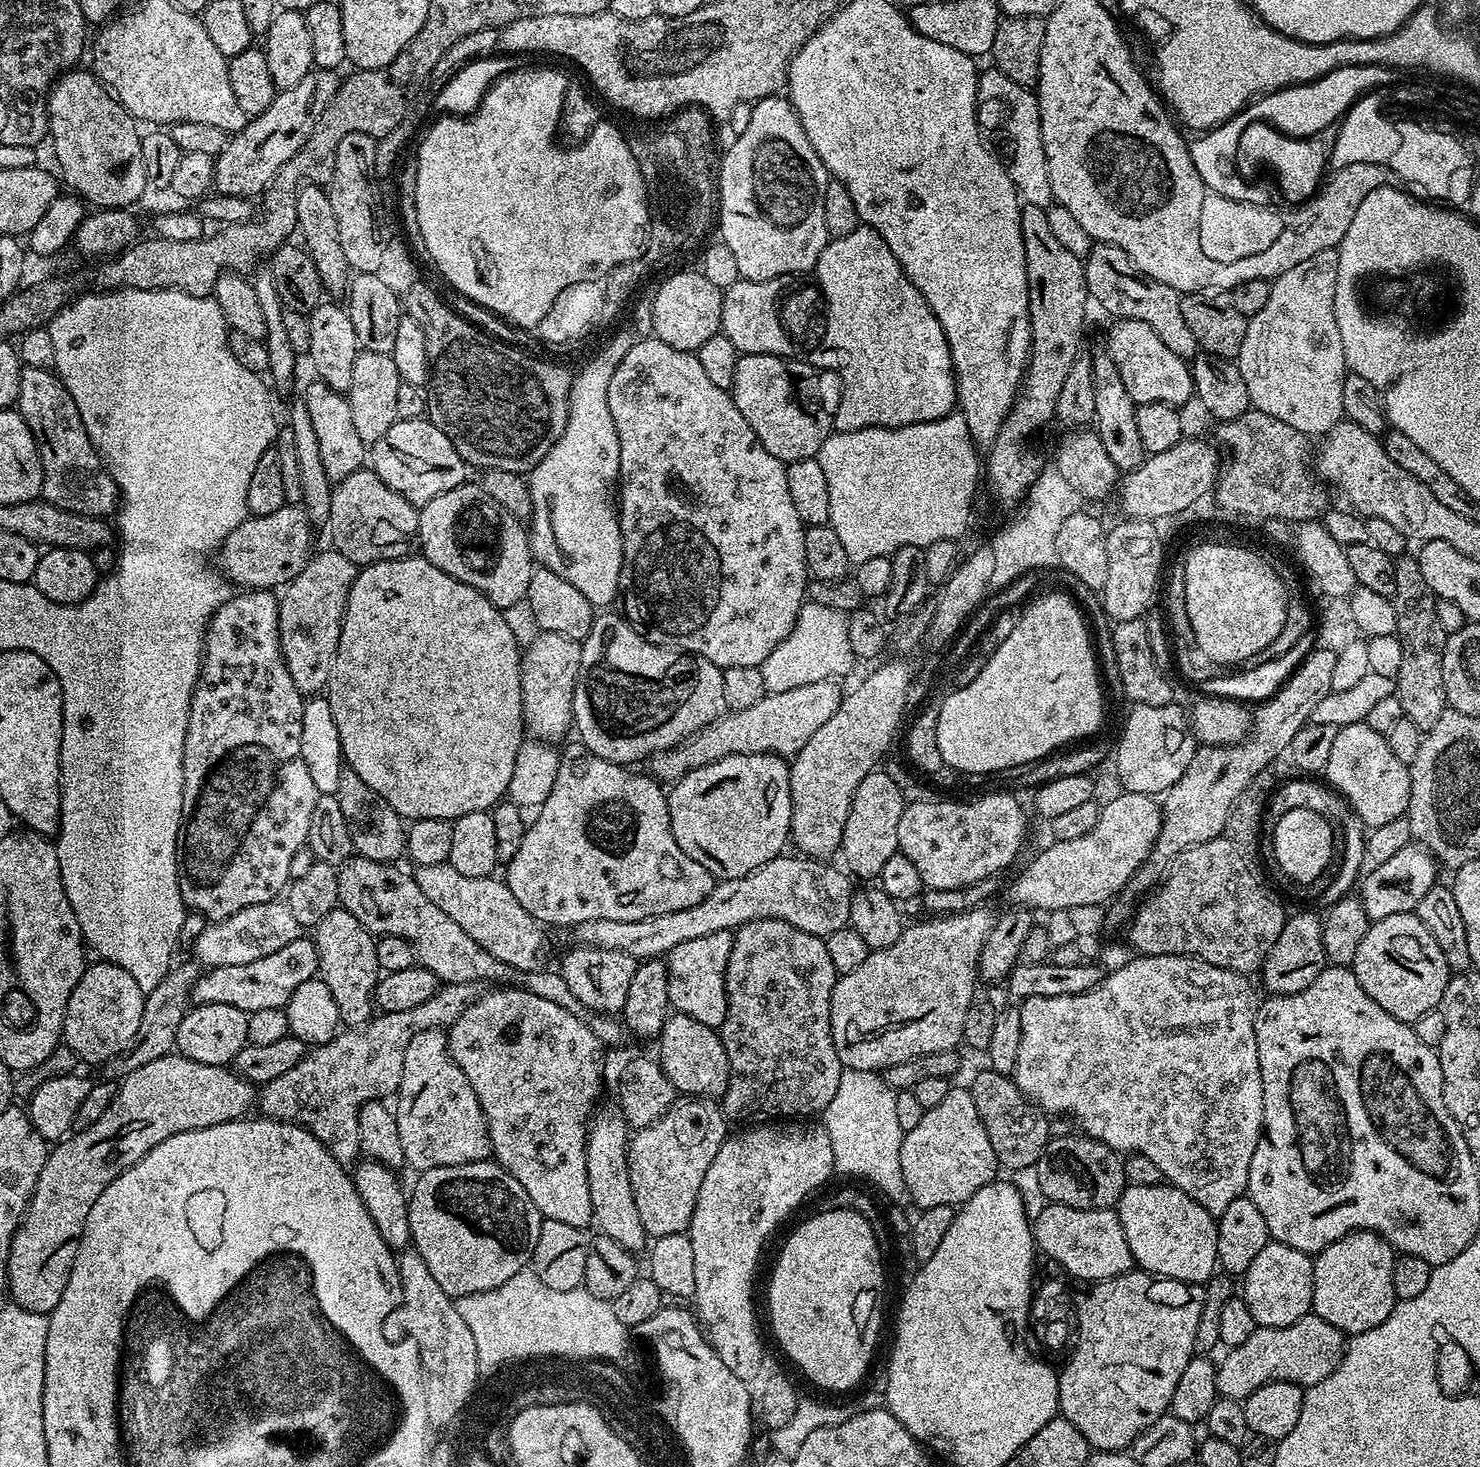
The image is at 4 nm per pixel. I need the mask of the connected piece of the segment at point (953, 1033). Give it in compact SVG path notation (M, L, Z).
M988 906L974 907L967 912L954 912L941 915L939 918L928 918L921 924L909 923L904 929L904 933L894 942L894 946L877 948L869 951L866 962L854 970L843 973L837 979L832 991L832 1001L830 1002L830 1026L832 1027L832 1037L834 1038L834 1050L838 1054L841 1065L844 1068L854 1070L866 1070L874 1072L886 1070L895 1064L906 1062L910 1058L918 1058L922 1054L934 1054L935 1052L948 1052L957 1047L963 1041L962 1022L966 1022L966 1010L970 1010L972 1001L977 995L976 984L978 985L978 965L980 962L980 951L982 950L990 930L996 925L997 913L991 912Z

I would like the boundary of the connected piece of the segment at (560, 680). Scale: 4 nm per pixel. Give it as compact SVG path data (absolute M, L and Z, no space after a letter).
M542 632L523 649L520 658L524 726L529 737L545 742L557 742L573 727L572 699L580 673L581 641L562 634Z

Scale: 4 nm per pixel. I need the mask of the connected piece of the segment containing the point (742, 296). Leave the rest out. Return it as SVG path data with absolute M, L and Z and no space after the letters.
M739 280L734 286L723 289L722 318L720 327L722 335L734 342L736 351L749 356L750 354L766 354L767 356L795 357L798 346L780 328L777 311L774 310L774 298L781 280Z

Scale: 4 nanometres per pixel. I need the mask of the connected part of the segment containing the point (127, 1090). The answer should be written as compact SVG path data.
M169 1054L155 1058L154 1061L139 1066L128 1077L119 1081L116 1094L106 1106L102 1118L89 1128L79 1129L75 1134L59 1141L49 1151L46 1166L42 1166L42 1174L38 1174L36 1189L28 1202L28 1210L24 1221L8 1247L8 1292L11 1303L31 1312L51 1314L62 1298L62 1290L66 1290L66 1282L70 1278L70 1270L80 1253L80 1239L86 1226L86 1218L98 1202L102 1190L114 1182L127 1168L132 1168L154 1146L166 1142L166 1138L174 1138L174 1134L202 1130L210 1126L225 1124L231 1120L243 1120L258 1100L257 1089L245 1076L240 1076L231 1067L223 1064L207 1064L194 1062L194 1058L186 1058L179 1054Z

